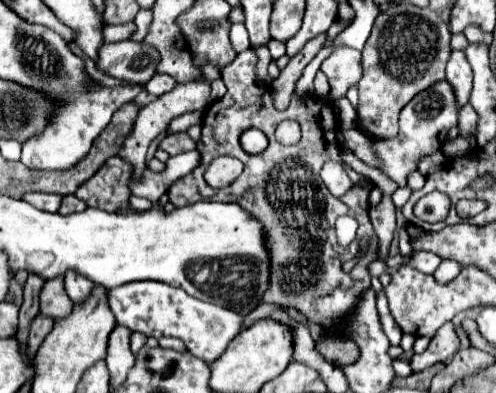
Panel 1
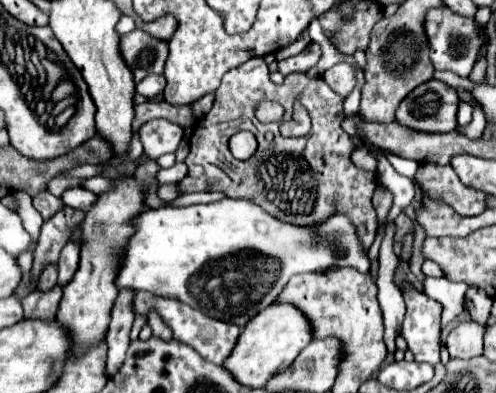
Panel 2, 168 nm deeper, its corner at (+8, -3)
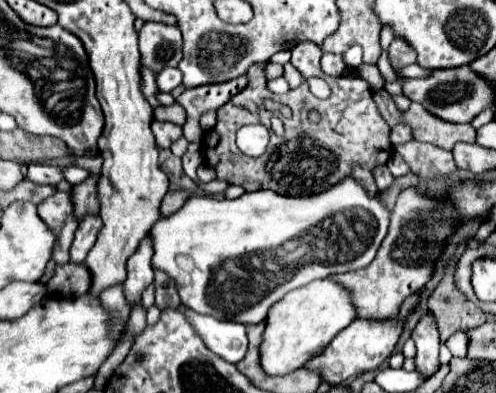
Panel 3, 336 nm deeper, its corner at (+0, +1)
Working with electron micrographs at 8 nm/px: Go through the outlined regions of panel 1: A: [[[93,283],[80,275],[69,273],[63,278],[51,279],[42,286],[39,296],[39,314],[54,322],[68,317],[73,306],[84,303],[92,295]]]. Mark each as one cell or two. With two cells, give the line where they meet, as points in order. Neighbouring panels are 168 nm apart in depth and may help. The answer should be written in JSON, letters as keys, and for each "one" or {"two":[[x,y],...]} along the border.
{"A":{"two":[[63,278],[64,290],[74,304]]}}

